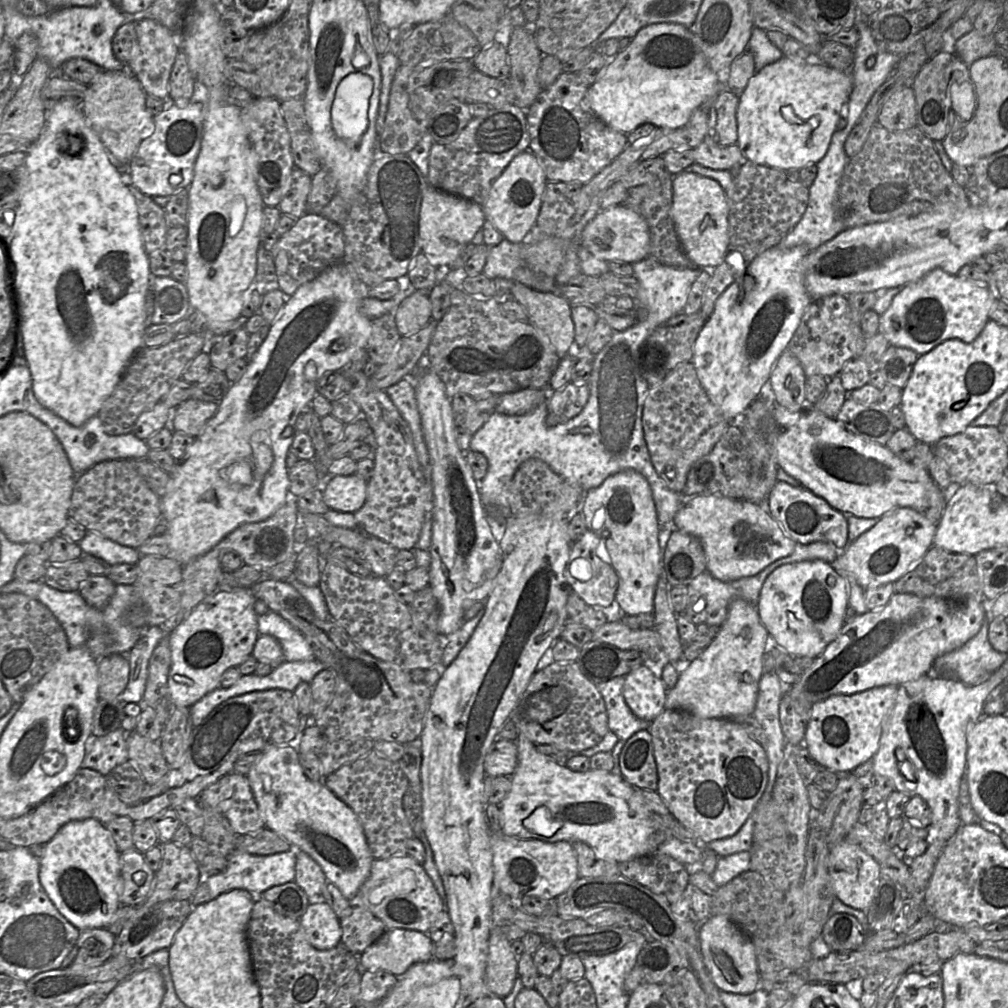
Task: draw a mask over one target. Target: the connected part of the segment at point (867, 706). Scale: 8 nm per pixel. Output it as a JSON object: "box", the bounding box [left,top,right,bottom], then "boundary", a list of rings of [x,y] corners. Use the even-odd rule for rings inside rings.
{"box":[802,684,898,773],"boundary":[[[888,684],[854,694],[832,695],[814,703],[802,747],[807,747],[811,756],[829,770],[851,773],[877,753],[884,720],[893,710],[898,686]]]}

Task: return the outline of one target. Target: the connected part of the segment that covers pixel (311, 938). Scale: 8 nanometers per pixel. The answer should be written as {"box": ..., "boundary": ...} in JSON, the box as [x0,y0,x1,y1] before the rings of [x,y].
{"box":[300,902,341,950],"boundary":[[[327,902],[310,903],[300,922],[308,941],[318,950],[334,948],[341,941],[340,919]]]}

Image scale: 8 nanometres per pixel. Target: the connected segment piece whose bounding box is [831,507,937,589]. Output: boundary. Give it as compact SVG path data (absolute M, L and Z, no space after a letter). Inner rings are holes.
M900 507L888 515L881 517L868 531L859 536L855 541L849 542L847 547L840 552L837 559L831 563L835 569L844 569L851 573L864 588L895 582L909 571L925 553L934 545L934 535L937 524L931 522L924 514L910 507ZM913 528L913 534L908 535L906 530Z

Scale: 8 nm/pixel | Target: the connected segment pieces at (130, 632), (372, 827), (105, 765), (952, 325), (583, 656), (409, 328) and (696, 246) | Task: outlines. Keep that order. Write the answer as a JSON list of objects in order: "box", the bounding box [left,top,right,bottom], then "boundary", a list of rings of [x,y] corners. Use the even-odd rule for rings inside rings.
[{"box":[37,583,165,703],"boundary":[[[42,583],[37,599],[51,610],[62,625],[70,648],[85,647],[98,662],[112,654],[127,655],[130,665],[129,681],[118,698],[124,703],[143,701],[150,658],[157,645],[165,637],[165,630],[159,626],[140,629],[127,622],[127,614],[135,603],[133,585],[116,585],[114,595],[102,610],[88,605],[79,591],[60,591],[49,587],[46,583]]]},{"box":[324,748,415,859],"boundary":[[[373,748],[367,755],[325,777],[324,784],[358,815],[374,859],[408,855],[407,842],[415,834],[403,809],[409,781],[400,761],[391,761]]]},{"box":[81,728,128,776],"boundary":[[[119,728],[105,736],[94,738],[88,747],[81,768],[89,768],[106,776],[116,766],[128,760],[126,732]]]},{"box":[878,268,996,355],"boundary":[[[934,268],[920,279],[905,284],[902,290],[893,297],[887,310],[880,315],[878,332],[887,339],[890,345],[909,348],[918,355],[931,351],[948,339],[959,339],[965,343],[971,343],[990,320],[989,314],[996,297],[988,287],[961,279],[940,268]]]},{"box":[576,639,645,685],"boundary":[[[592,639],[580,648],[576,662],[585,677],[598,685],[618,676],[626,676],[645,663],[645,655],[638,650],[621,650]]]},{"box":[394,291,432,337],"boundary":[[[414,291],[395,309],[394,317],[401,337],[418,332],[432,320],[428,291]]]},{"box":[672,172,729,270],"boundary":[[[692,172],[673,177],[672,218],[681,246],[695,267],[711,270],[729,250],[729,206],[726,192],[715,180]]]}]

